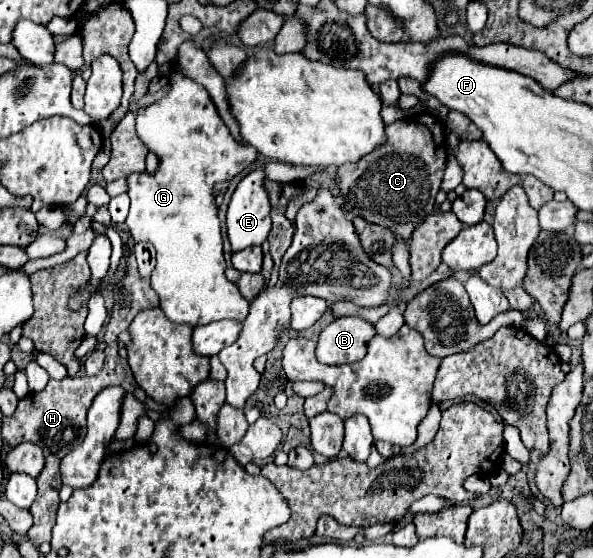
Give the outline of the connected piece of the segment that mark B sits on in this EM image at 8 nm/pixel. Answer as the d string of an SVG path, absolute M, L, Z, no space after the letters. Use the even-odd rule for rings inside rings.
M359 316L335 318L317 340L317 360L323 364L351 364L367 354L367 344L375 336L375 326Z

